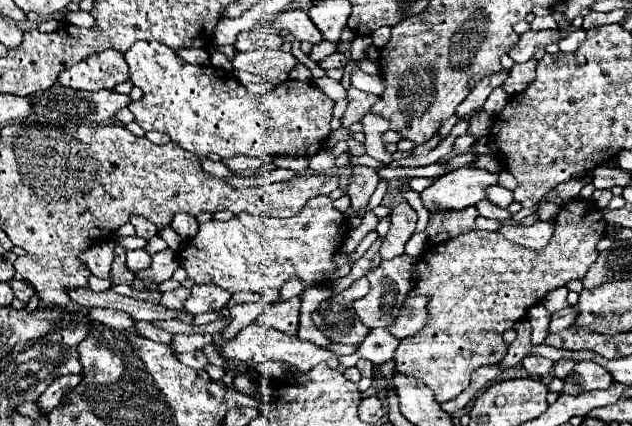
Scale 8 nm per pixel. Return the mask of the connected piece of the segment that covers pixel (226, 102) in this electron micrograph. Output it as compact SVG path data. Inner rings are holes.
M136 42L136 46L132 46L132 50L124 54L124 60L130 66L130 80L134 82L134 86L140 86L144 90L142 100L128 106L134 114L134 122L146 132L156 130L168 134L172 142L196 156L208 156L210 152L214 152L222 158L230 158L236 154L310 158L324 148L324 142L332 132L330 120L334 102L310 82L288 80L274 86L264 78L246 71L233 70L230 74L214 66L192 66L178 60L178 54L160 42Z

